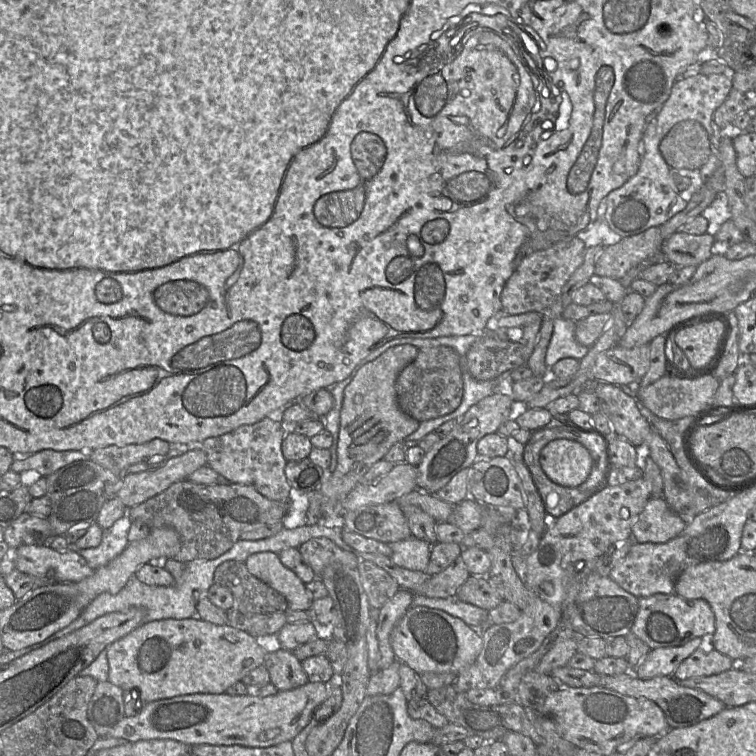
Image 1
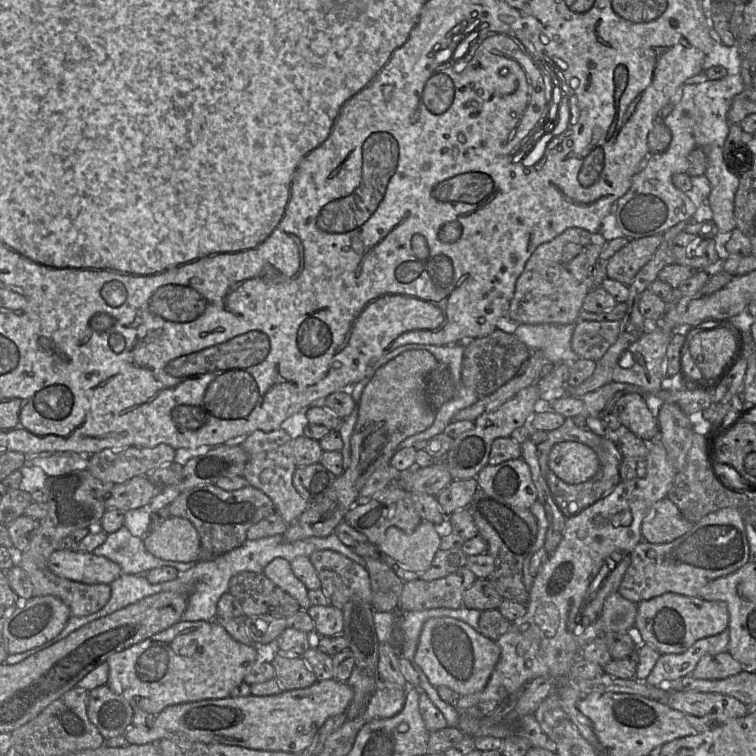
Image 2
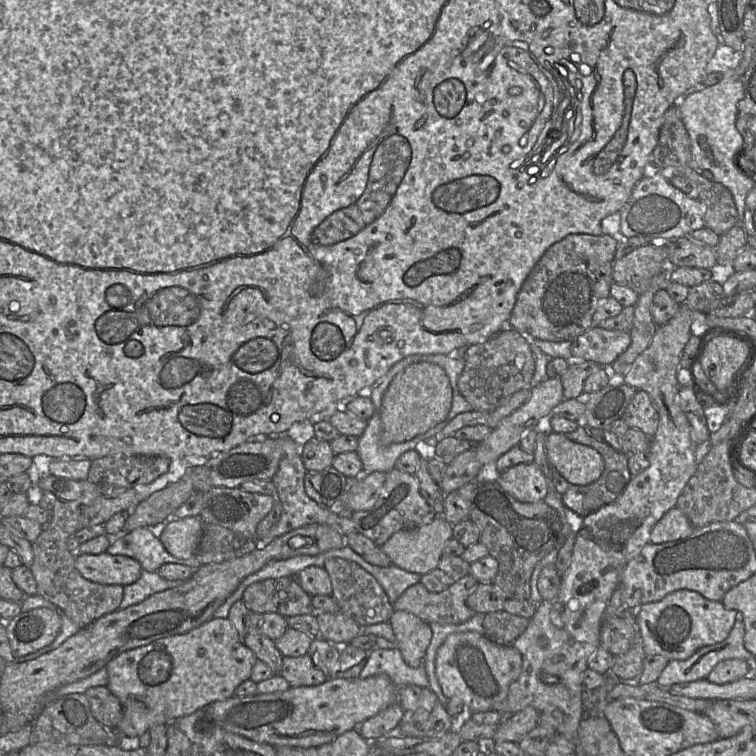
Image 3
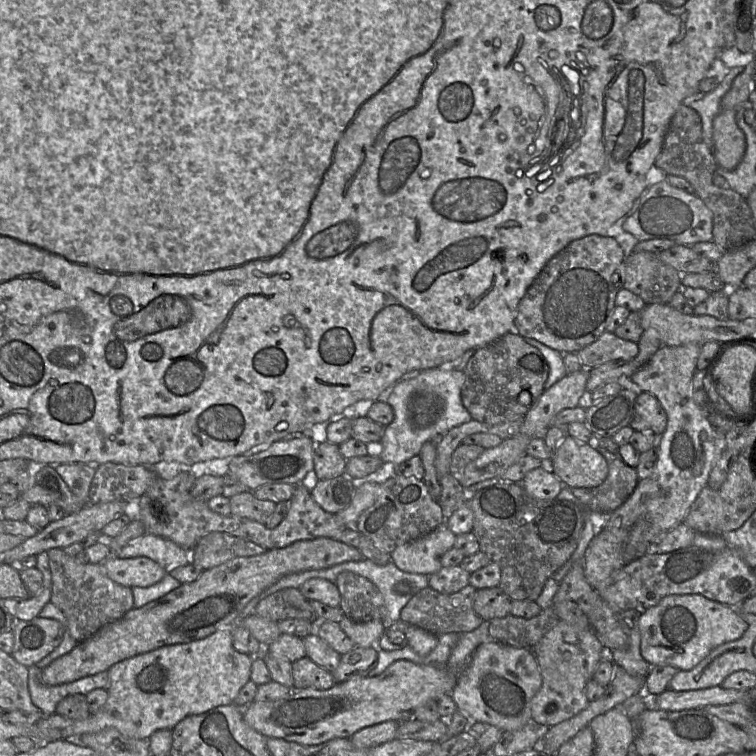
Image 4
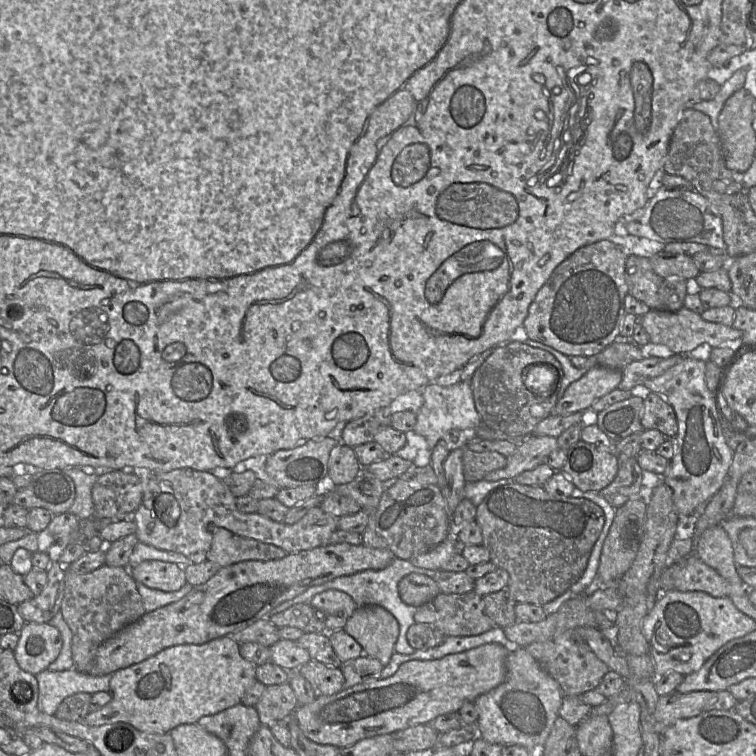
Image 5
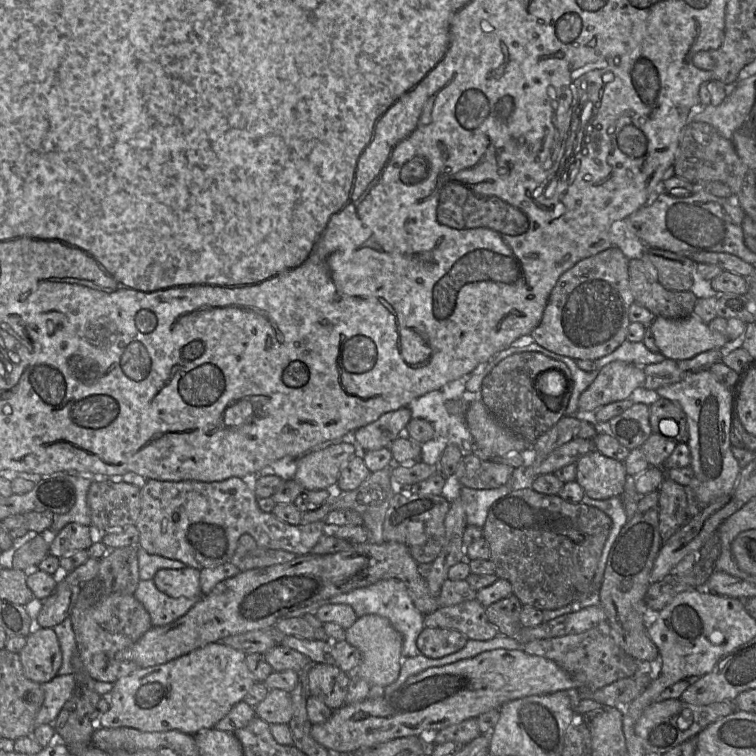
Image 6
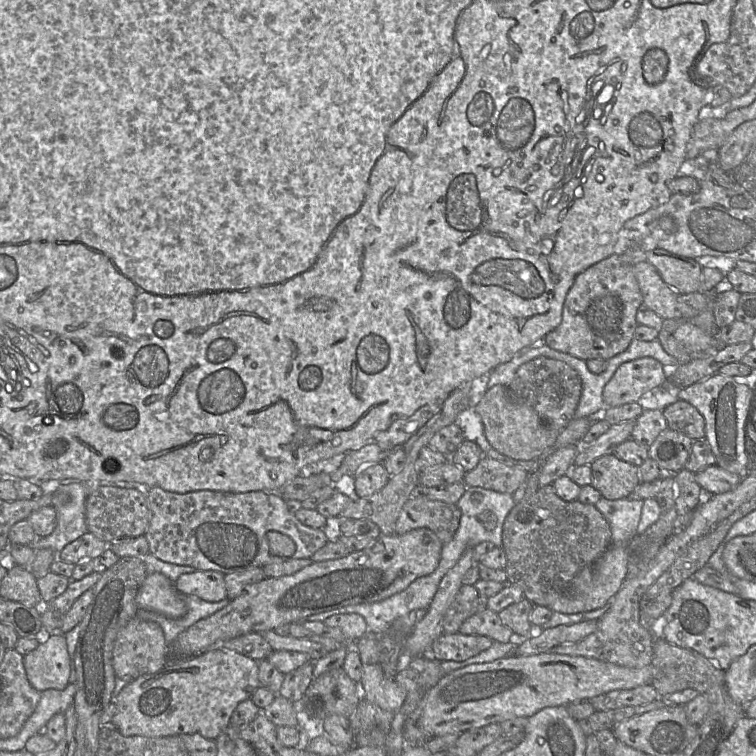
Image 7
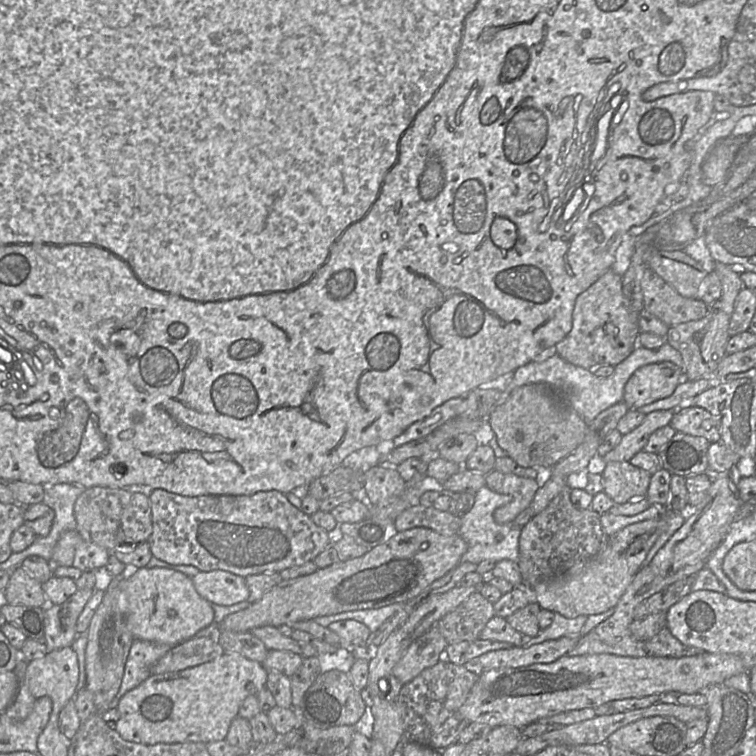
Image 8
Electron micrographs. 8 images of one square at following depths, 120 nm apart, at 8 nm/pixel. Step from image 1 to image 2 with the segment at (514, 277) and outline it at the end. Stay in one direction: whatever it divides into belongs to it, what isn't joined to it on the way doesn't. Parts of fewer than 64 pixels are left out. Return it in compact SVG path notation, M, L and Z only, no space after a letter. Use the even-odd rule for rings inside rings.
M568 228L552 240L540 244L517 279L508 318L514 324L574 324L579 319L585 296L594 289L595 267L607 240L599 232Z

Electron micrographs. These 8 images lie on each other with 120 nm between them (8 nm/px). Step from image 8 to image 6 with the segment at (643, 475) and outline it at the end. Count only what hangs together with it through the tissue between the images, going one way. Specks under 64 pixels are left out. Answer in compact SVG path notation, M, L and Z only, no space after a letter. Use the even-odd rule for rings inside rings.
M593 450L583 455L576 463L576 482L581 485L585 495L598 500L620 496L624 491L628 476L623 462L604 456Z

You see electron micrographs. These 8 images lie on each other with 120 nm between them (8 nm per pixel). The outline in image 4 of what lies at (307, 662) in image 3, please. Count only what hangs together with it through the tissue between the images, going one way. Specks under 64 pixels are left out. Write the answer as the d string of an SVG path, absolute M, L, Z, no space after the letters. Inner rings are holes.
M308 657L292 662L291 665L295 689L327 690L336 683L332 672L318 666Z

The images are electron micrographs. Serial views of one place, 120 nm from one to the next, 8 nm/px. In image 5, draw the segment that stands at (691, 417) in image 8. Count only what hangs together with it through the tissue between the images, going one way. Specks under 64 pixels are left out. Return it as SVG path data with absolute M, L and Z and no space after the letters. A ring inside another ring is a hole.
M650 392L644 399L641 424L644 429L658 430L667 438L675 438L678 432L678 422L673 407L654 392Z

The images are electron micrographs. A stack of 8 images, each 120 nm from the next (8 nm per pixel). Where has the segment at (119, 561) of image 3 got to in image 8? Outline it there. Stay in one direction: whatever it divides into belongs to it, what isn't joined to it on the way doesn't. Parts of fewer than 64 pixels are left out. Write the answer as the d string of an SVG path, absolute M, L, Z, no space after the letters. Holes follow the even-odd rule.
M224 570L202 571L192 577L196 591L212 605L230 606L249 598L245 577Z

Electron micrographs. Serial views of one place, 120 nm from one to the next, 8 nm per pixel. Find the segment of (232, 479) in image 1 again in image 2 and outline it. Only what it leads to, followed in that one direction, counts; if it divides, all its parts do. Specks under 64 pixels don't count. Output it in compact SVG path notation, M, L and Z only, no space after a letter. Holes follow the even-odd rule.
M279 428L271 432L254 431L237 443L248 456L242 477L249 485L265 493L285 523L292 525L311 505L293 486L293 474L297 465L293 455L292 438L284 429Z

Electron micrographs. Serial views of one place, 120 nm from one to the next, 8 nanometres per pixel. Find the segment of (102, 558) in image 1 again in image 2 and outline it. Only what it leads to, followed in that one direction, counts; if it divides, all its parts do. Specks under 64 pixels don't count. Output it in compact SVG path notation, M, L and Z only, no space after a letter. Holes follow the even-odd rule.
M124 525L116 532L108 534L106 541L92 553L119 564L124 574L145 575L152 569L172 563L149 553L144 540L132 535Z

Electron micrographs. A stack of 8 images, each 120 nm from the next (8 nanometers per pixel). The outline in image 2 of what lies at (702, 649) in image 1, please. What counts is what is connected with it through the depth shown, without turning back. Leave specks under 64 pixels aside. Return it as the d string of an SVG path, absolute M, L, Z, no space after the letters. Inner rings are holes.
M721 652L703 656L697 663L691 676L697 679L716 680L736 675L745 667L730 653Z

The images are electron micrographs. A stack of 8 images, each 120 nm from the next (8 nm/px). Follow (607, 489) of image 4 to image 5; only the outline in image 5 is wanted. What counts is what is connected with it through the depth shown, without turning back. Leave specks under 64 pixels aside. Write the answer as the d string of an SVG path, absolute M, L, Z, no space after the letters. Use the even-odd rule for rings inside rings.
M625 456L617 457L619 467L615 479L598 492L615 509L643 495L642 469L636 459Z

